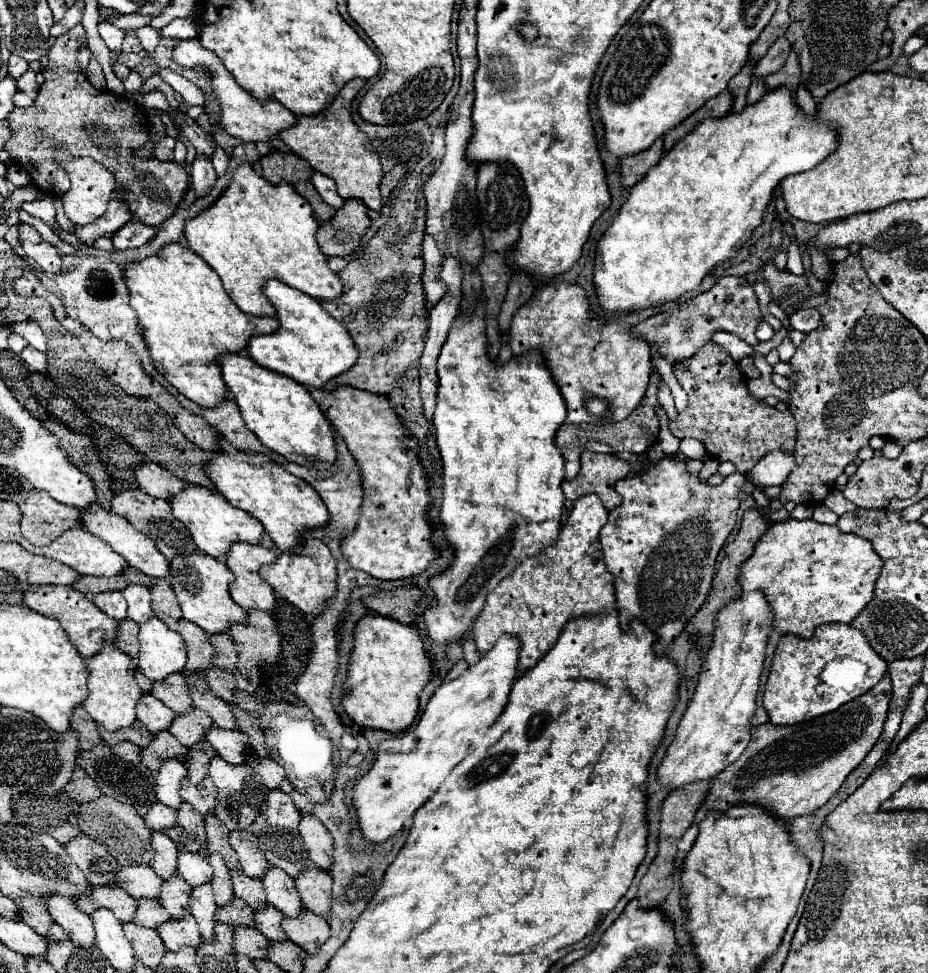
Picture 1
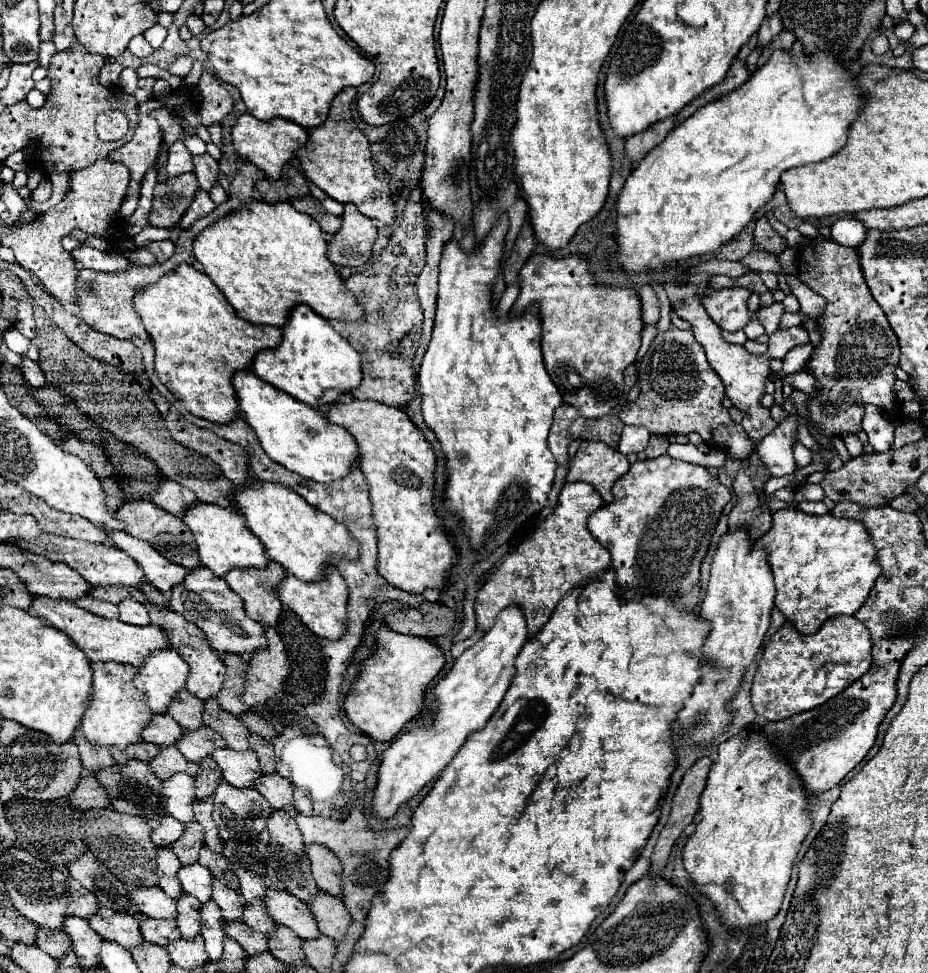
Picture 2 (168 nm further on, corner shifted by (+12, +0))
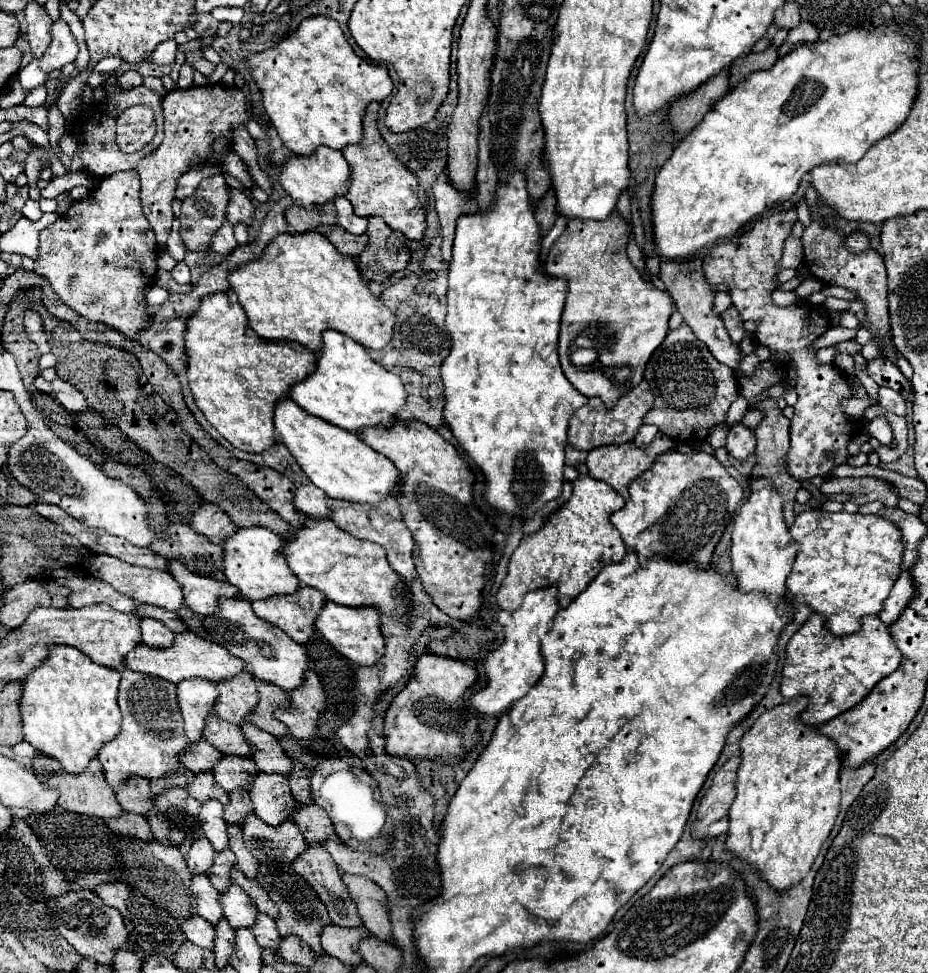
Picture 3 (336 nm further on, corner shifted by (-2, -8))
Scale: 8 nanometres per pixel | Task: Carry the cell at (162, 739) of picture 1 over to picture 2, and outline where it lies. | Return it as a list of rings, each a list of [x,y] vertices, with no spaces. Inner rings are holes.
[[[173,745],[171,747],[159,747],[159,755],[149,761],[149,767],[155,773],[155,777],[159,777],[159,779],[165,779],[177,771],[193,777],[199,771],[199,765],[185,759]]]

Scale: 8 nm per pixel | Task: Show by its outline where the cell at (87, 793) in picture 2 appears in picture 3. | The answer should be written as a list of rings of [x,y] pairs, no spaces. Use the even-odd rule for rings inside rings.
[[[127,811],[123,813],[123,817],[117,817],[115,821],[105,821],[107,827],[121,835],[121,837],[133,837],[133,839],[141,839],[141,841],[153,841],[153,831],[149,827],[147,817],[139,817],[139,815],[129,815]]]

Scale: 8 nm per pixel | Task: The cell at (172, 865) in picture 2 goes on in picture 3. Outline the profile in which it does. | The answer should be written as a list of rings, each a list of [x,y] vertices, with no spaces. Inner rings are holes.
[[[193,875],[191,879],[191,891],[197,897],[199,915],[207,919],[211,925],[217,925],[223,919],[223,909],[219,905],[221,893],[211,885],[209,877],[205,875]]]

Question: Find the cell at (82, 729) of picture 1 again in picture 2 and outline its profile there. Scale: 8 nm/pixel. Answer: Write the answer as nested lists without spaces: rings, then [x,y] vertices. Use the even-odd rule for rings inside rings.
[[[77,729],[77,731],[75,731],[73,741],[77,743],[79,753],[81,753],[83,767],[85,767],[89,773],[95,773],[99,767],[109,767],[109,765],[115,765],[115,759],[113,759],[113,757],[111,757],[111,753],[107,751],[107,747],[101,747],[101,745],[91,745],[89,741],[85,741],[85,735],[81,733],[81,729]]]

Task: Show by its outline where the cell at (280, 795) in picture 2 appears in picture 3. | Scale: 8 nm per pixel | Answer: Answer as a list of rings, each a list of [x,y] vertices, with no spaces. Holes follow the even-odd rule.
[[[315,803],[303,805],[299,809],[299,813],[295,813],[295,825],[307,837],[309,845],[323,845],[331,835],[335,835],[331,819]]]

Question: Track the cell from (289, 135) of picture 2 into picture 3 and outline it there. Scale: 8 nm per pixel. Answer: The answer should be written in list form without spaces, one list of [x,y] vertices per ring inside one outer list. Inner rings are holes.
[[[319,147],[317,153],[313,153],[311,157],[295,155],[293,159],[289,159],[281,171],[281,185],[301,207],[323,205],[323,203],[335,201],[337,197],[347,195],[351,185],[351,167],[345,161],[341,151]]]

